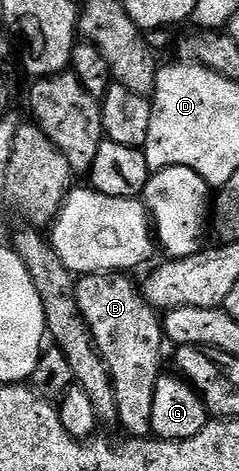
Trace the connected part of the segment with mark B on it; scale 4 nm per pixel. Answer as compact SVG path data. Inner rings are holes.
M109 272L107 274L86 274L83 275L76 283L76 299L78 300L78 308L82 312L82 316L86 320L86 324L90 332L92 333L92 339L96 345L96 350L102 356L102 360L106 364L106 368L110 374L110 380L114 384L114 396L118 400L118 416L120 421L118 423L119 429L124 429L123 432L127 437L130 438L147 438L152 434L152 413L154 412L154 388L158 384L160 375L162 373L162 367L160 367L160 361L164 358L163 346L166 346L166 339L164 336L164 327L162 325L161 315L158 313L156 307L150 305L144 299L141 287L136 286L131 282L129 275L124 272Z

